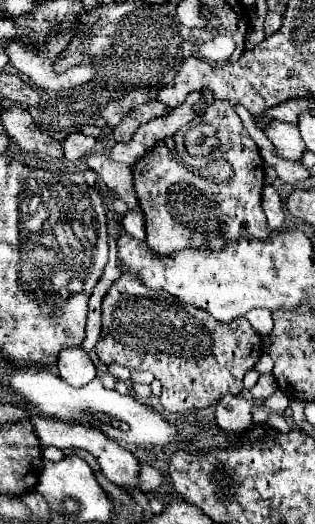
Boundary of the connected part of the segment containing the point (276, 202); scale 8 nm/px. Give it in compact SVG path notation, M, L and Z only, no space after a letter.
M272 185L264 187L264 213L268 217L270 229L280 229L284 225L284 211L280 207L280 195Z

